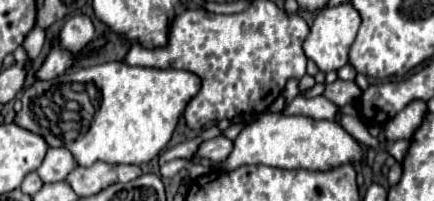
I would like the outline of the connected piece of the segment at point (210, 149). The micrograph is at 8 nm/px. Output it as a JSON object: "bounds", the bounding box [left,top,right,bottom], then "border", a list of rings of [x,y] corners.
{"bounds":[195,135,233,163],"border":[[[225,135],[213,137],[213,139],[203,141],[197,147],[195,159],[209,159],[211,163],[217,163],[217,161],[223,161],[231,153],[231,147],[233,147],[233,143]]]}

